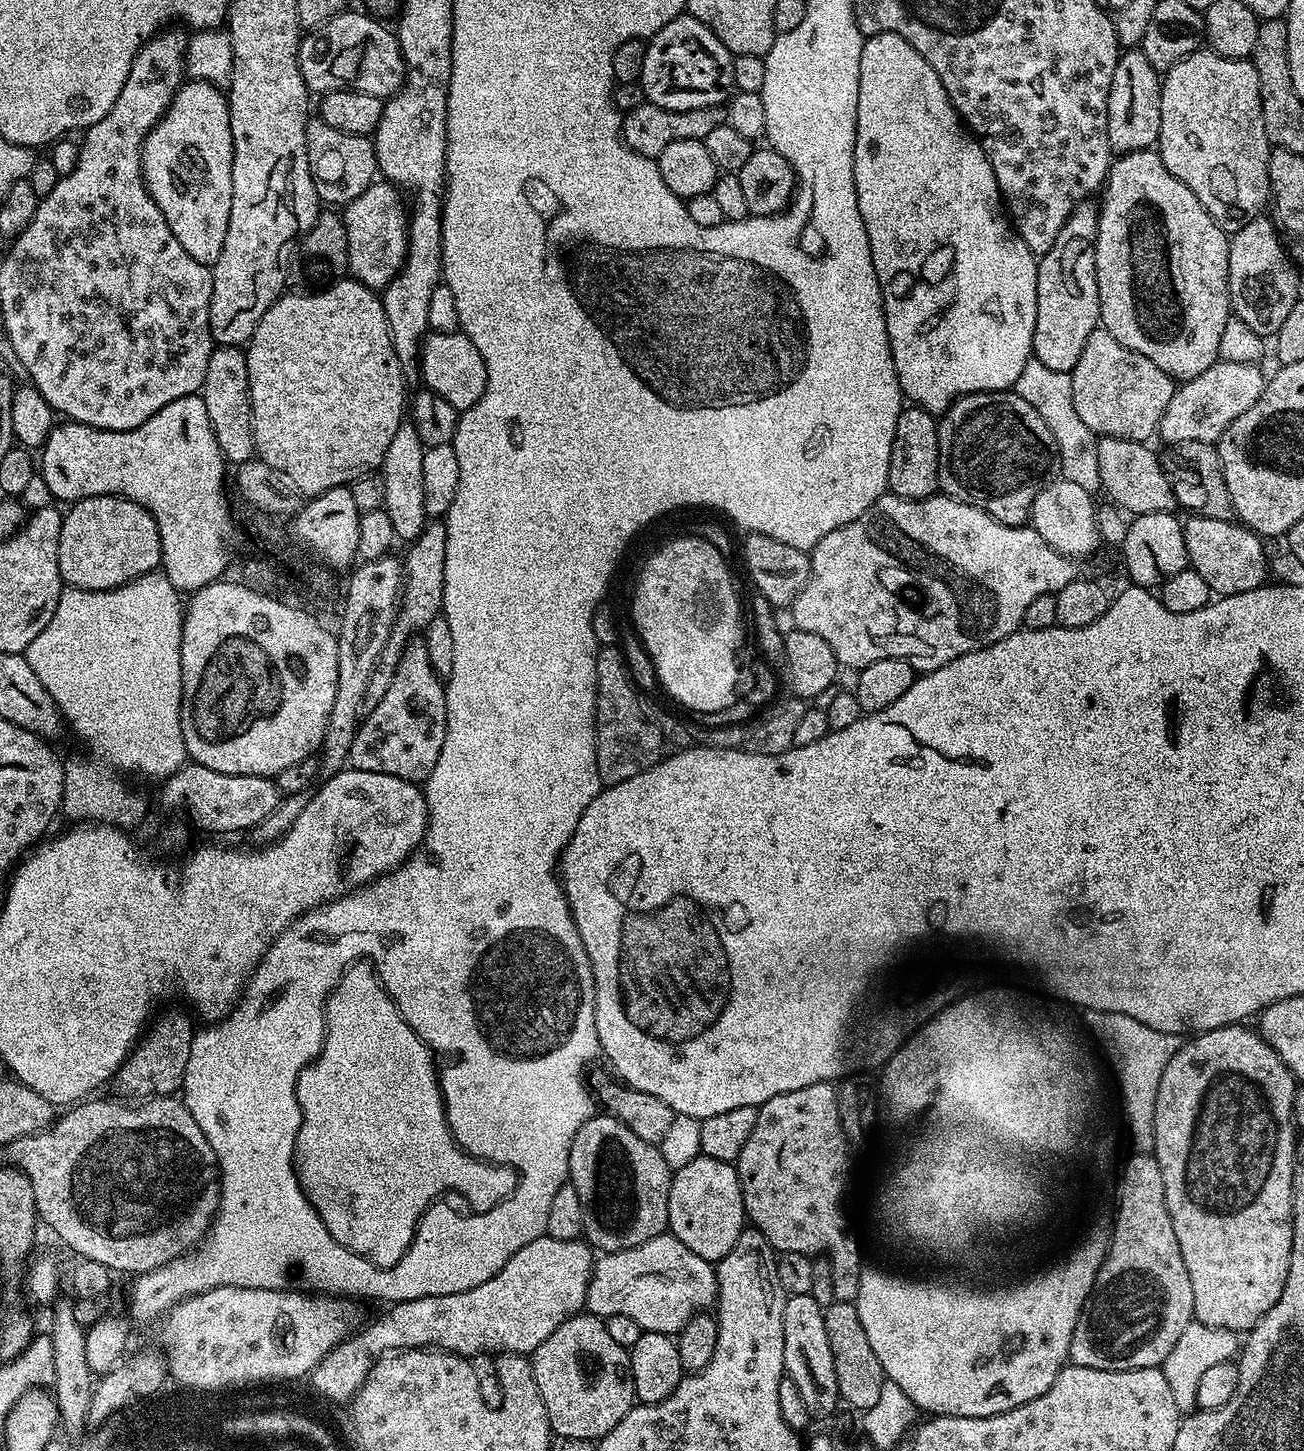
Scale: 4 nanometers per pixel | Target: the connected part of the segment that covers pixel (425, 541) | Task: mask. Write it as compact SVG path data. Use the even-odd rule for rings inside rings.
M438 520L429 521L423 531L411 541L406 558L402 560L402 609L397 611L395 622L391 626L388 643L379 655L379 662L372 671L367 683L366 696L361 707L365 713L374 710L377 702L382 700L386 689L397 672L398 662L404 653L405 646L412 637L422 632L426 625L441 613L444 605L446 530L445 523Z

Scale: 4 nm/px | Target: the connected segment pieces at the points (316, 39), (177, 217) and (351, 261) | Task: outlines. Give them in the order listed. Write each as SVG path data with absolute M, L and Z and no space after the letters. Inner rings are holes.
M342 11L330 18L328 24L309 31L301 39L298 66L309 93L351 90L365 92L385 101L400 91L404 84L404 59L395 31L367 11L359 11Z
M189 79L181 84L164 117L152 128L144 143L143 170L148 193L154 198L166 226L178 238L182 250L209 266L218 262L222 242L226 242L226 226L230 226L230 198L232 197L232 163L234 142L230 134L228 97L208 80Z
M373 182L365 192L343 205L342 215L348 243L347 271L351 279L373 290L382 290L400 272L408 256L408 217L405 197L387 182Z

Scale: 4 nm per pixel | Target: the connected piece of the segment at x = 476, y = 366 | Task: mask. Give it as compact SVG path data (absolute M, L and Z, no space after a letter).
M459 330L454 332L429 331L420 345L418 372L424 376L423 387L429 392L438 394L456 408L457 413L472 408L482 398L486 390L486 362L482 362L482 354L478 354L478 346L470 342L470 338Z

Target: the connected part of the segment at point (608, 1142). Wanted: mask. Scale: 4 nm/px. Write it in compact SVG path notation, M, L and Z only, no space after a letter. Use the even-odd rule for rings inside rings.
M594 1114L580 1127L578 1134L574 1134L568 1167L568 1180L574 1190L578 1190L578 1198L582 1201L583 1239L593 1249L605 1253L630 1250L634 1246L642 1246L642 1242L650 1242L650 1238L665 1235L673 1175L674 1169L667 1164L657 1145L638 1138L634 1130L627 1128L615 1116Z

